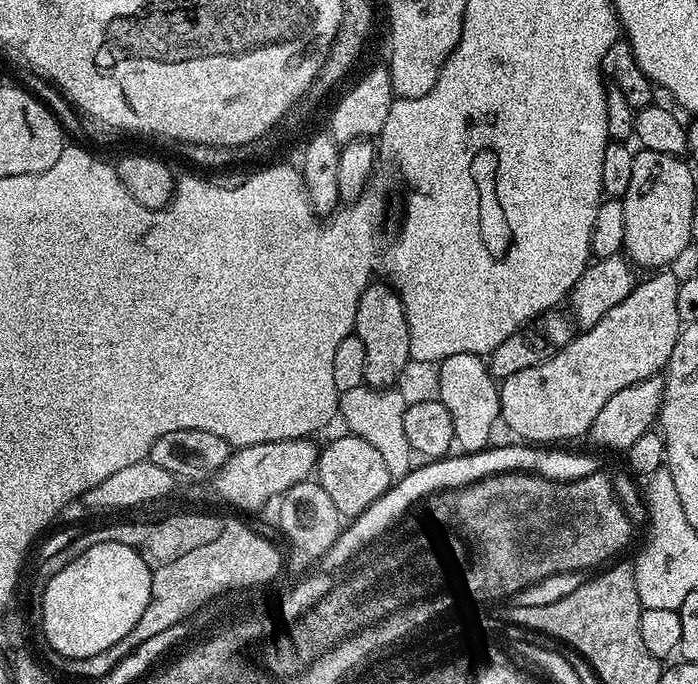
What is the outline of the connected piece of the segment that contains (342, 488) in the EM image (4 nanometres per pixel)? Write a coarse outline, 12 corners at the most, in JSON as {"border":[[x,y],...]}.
{"border":[[343,434],[315,475],[341,517],[362,514],[393,483],[382,454]]}

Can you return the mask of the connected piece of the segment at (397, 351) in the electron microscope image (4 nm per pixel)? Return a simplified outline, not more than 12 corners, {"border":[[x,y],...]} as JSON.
{"border":[[391,283],[362,294],[354,335],[364,384],[397,383],[412,360],[404,303]]}

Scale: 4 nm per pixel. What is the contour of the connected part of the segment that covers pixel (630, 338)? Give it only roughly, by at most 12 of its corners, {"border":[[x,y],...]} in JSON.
{"border":[[660,270],[602,322],[500,385],[513,437],[587,437],[663,373],[681,277]]}

